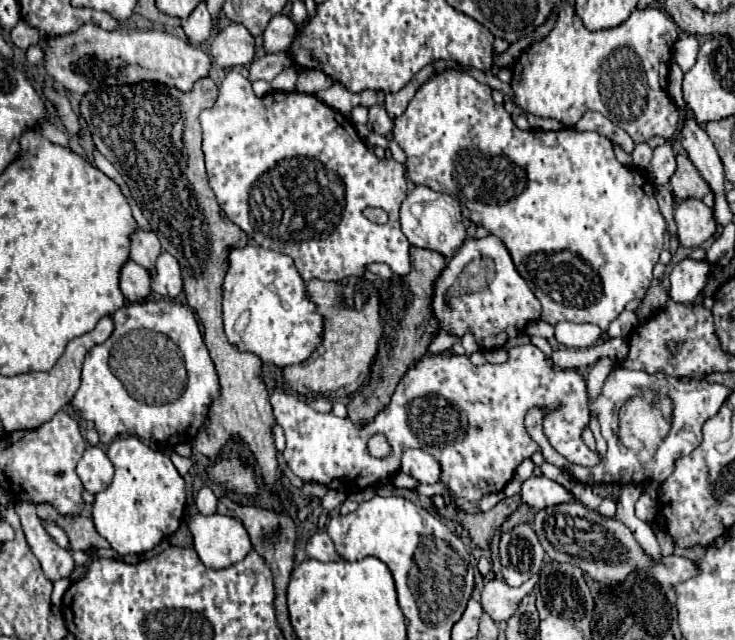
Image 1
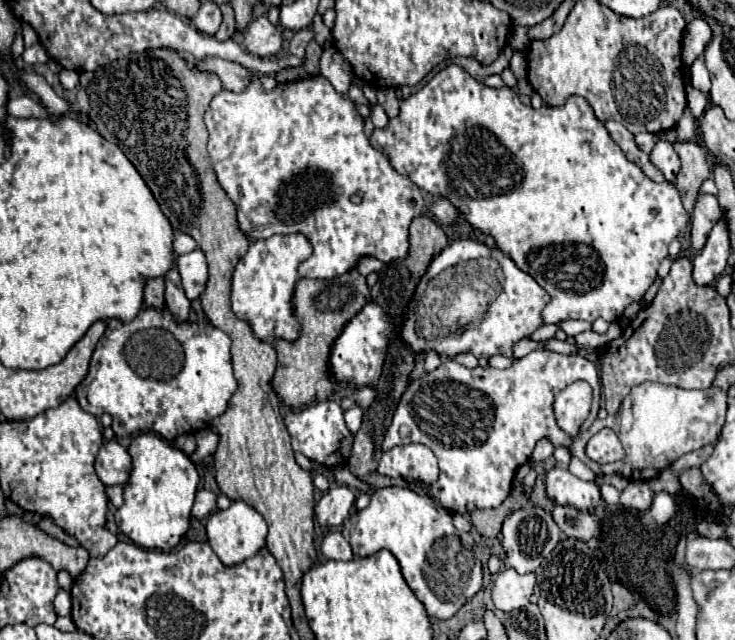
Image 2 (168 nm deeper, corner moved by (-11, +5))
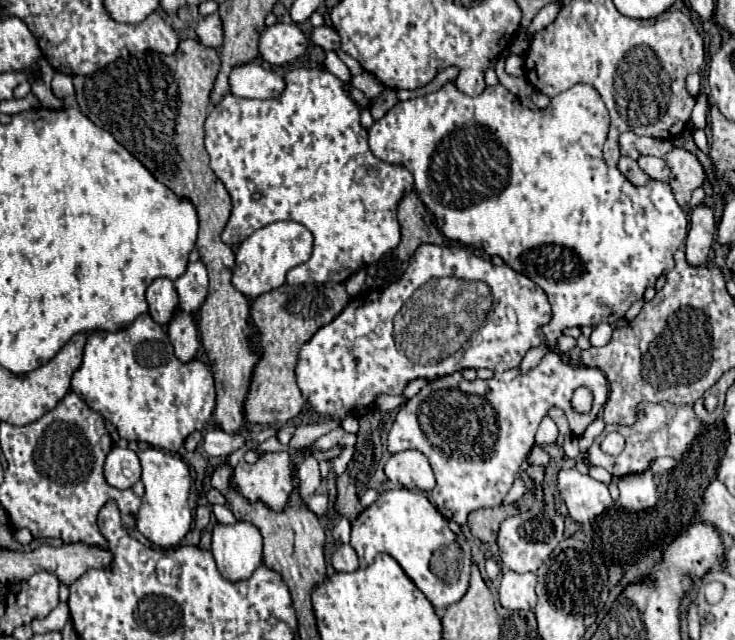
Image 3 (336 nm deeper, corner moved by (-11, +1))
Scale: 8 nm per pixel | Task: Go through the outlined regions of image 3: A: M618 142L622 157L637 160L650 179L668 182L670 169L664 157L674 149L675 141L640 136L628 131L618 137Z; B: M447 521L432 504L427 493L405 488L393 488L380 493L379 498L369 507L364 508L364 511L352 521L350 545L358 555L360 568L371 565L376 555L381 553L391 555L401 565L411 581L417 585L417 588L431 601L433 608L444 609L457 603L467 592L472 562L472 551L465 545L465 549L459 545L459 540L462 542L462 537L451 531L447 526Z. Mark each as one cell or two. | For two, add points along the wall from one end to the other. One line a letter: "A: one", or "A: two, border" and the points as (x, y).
A: two, border (663, 158), (661, 156), (644, 155), (636, 159)
B: one

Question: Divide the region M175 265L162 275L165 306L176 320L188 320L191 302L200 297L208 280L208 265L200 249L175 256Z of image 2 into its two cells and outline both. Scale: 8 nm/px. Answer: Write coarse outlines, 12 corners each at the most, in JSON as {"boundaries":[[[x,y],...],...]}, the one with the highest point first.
{"boundaries":[[[200,249],[175,256],[185,296],[200,297],[208,265]],[[177,266],[162,275],[165,306],[176,320],[188,320],[185,296]]]}

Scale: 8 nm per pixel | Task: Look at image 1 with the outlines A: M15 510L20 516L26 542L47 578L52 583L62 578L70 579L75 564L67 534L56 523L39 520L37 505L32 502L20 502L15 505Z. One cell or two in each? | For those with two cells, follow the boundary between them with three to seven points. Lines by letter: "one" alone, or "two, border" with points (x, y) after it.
A: two, border (43, 521), (43, 527), (48, 534), (62, 548), (68, 550)

